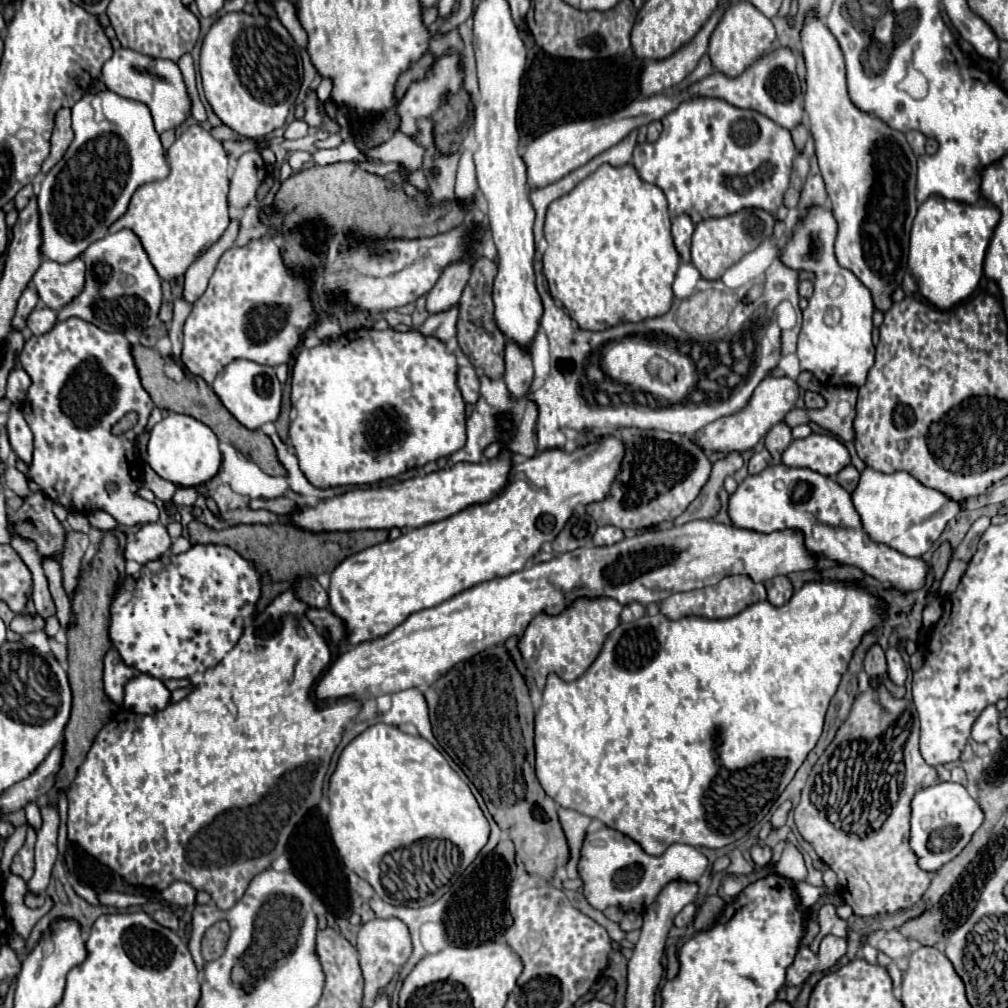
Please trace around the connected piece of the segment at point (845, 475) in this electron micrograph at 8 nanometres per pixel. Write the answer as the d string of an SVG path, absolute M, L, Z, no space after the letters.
M849 464L849 466L845 466L845 470L841 470L839 474L837 474L837 482L847 490L847 492L851 492L855 486L857 486L857 480L859 480L859 472Z

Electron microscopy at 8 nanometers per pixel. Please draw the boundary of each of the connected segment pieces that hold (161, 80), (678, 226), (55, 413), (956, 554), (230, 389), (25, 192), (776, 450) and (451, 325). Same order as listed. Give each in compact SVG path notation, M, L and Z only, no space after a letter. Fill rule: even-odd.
M119 48L115 50L111 62L105 62L103 66L103 82L115 94L149 106L157 134L163 134L167 130L177 130L191 116L191 96L185 86L183 74L177 62L173 60L151 58L135 50Z
M683 214L683 216L677 216L673 220L673 240L675 240L675 248L677 252L681 254L681 262L689 262L691 260L691 236L693 236L693 230L695 230L695 224L693 220Z
M69 318L65 322L55 324L53 330L49 330L43 336L31 336L25 342L25 348L21 350L19 360L33 380L27 394L31 414L27 414L25 420L35 438L35 450L27 476L33 482L37 482L53 502L59 502L81 514L105 510L121 526L157 522L157 506L147 500L141 500L135 494L141 480L141 472L137 472L133 448L137 434L141 434L147 426L149 414L153 410L153 400L141 384L139 370L135 366L135 358L131 352L131 342L125 338L125 334L105 332L81 318ZM127 412L137 412L139 420L131 430L115 436L111 428Z
M985 516L979 518L977 522L973 522L973 526L969 528L967 536L963 538L963 542L953 550L951 560L963 560L963 562L969 562L969 560L973 558L973 554L975 554L977 542L979 542L981 534L987 530L987 526L989 526L989 518L985 518Z
M233 360L223 372L217 374L213 390L225 408L249 430L257 430L267 422L275 422L281 408L281 382L275 376L275 368L261 366L249 360Z
M33 184L23 186L23 188L17 192L17 196L15 196L15 208L17 208L17 210L23 210L23 208L29 204L31 198L33 198Z
M785 422L775 424L775 426L767 432L767 436L765 436L765 448L771 452L775 464L781 464L781 452L789 446L791 440L793 440L791 428L789 428Z
M451 306L449 310L443 310L441 314L431 314L423 326L419 328L419 332L427 334L427 336L437 336L443 342L449 342L455 336L455 326L457 326L457 316L459 316L459 306Z

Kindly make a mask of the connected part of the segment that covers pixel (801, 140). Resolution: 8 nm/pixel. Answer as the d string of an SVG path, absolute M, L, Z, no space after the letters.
M799 124L791 130L791 136L793 136L793 142L795 142L797 150L803 150L805 142L807 142L807 136L809 136L809 130L805 128L805 124Z

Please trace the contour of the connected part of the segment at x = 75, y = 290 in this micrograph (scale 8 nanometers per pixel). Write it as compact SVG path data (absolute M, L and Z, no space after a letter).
M81 258L67 264L43 260L33 276L33 282L41 302L57 312L81 294L85 286L85 264Z

